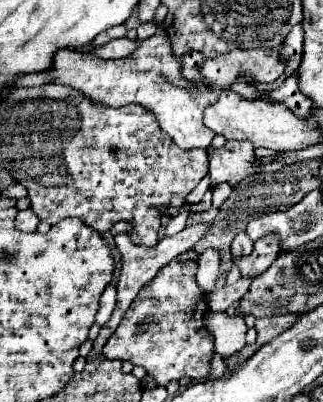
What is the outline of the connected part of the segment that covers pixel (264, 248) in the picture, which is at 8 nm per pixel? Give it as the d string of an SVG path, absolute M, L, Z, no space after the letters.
M266 234L260 240L254 242L254 250L250 256L242 256L238 258L234 264L240 268L244 278L256 278L262 272L266 272L266 268L282 254L282 244L280 244L280 236L278 234Z

